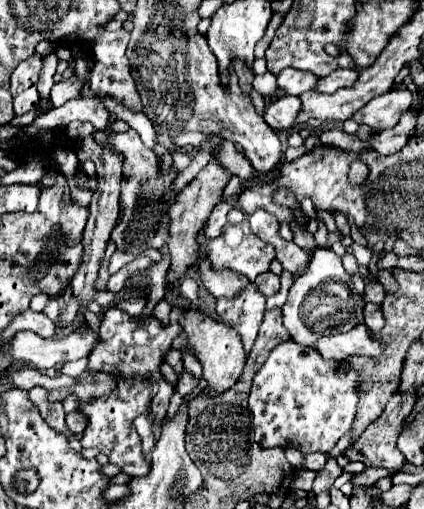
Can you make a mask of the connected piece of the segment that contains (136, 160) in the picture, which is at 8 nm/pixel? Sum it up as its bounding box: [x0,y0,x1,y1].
[92,130,178,256]

